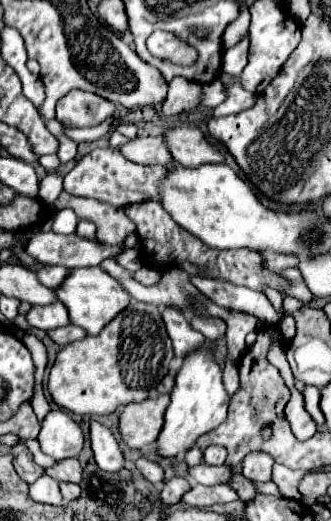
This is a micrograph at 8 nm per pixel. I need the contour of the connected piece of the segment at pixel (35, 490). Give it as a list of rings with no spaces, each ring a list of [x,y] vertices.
[[[41,475],[33,485],[29,485],[29,495],[31,499],[35,499],[37,503],[47,503],[47,505],[63,505],[61,493],[59,493],[59,481]]]

